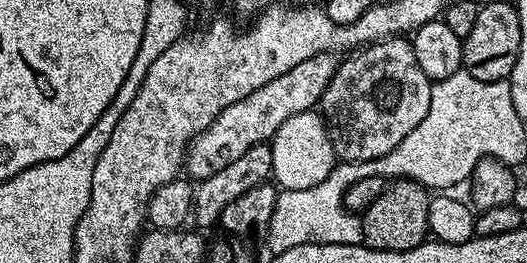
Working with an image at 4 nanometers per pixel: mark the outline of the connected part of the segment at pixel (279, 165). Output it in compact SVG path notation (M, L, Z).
M316 110L298 112L298 116L290 116L282 128L276 130L272 137L272 178L280 190L301 190L314 188L314 184L322 184L326 176L338 164L334 148L330 144L328 129L324 127L323 117Z

